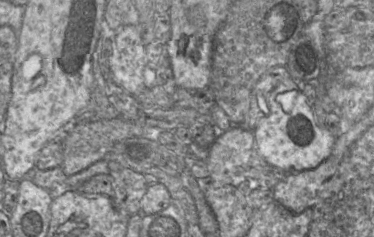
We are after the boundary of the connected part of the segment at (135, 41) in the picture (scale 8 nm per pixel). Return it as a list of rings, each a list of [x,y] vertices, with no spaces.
[[[122,25],[115,33],[112,46],[112,79],[127,93],[136,97],[146,88],[146,69],[146,46],[138,26]]]

